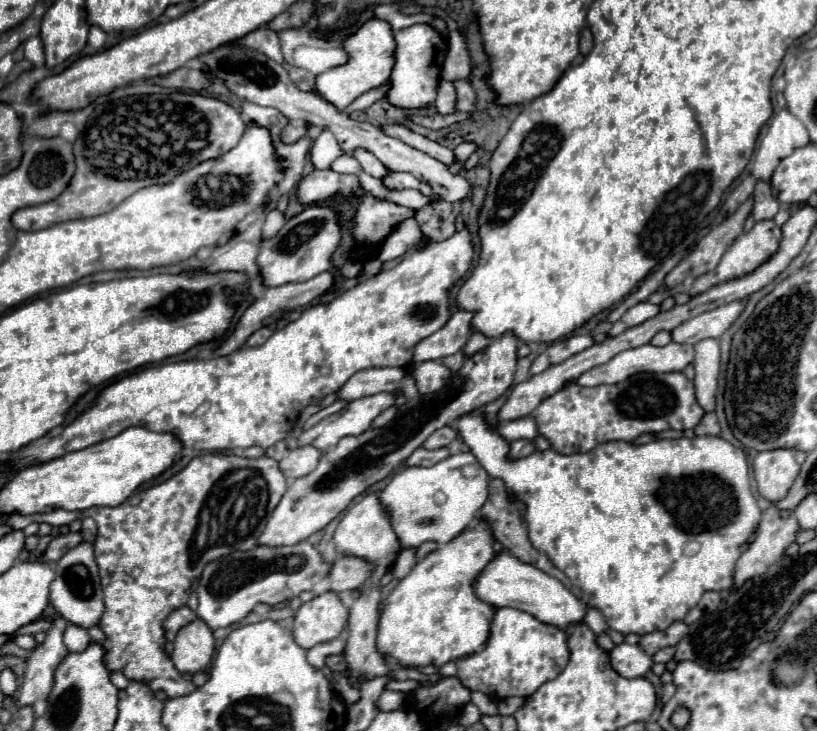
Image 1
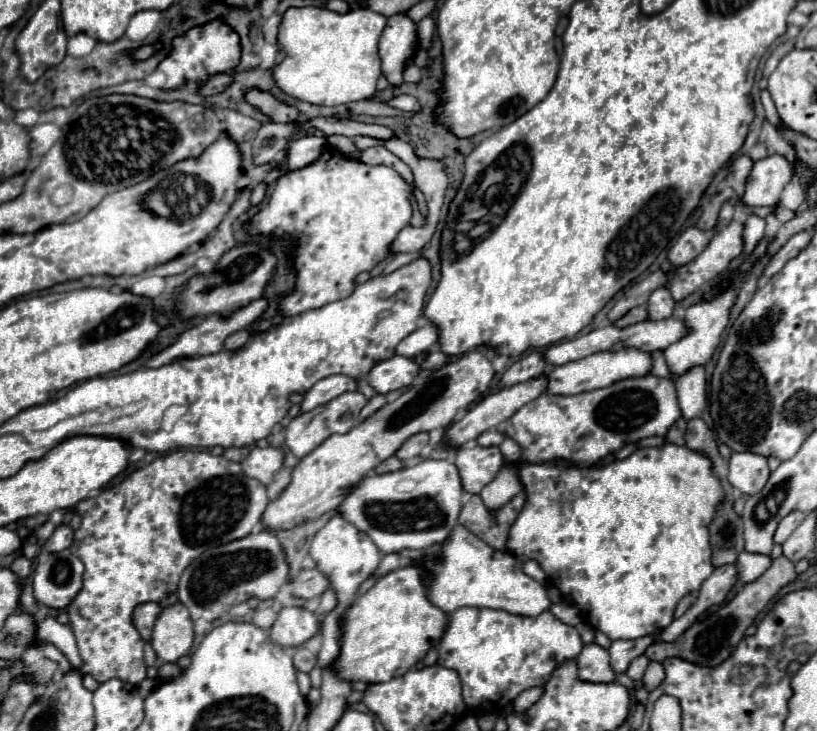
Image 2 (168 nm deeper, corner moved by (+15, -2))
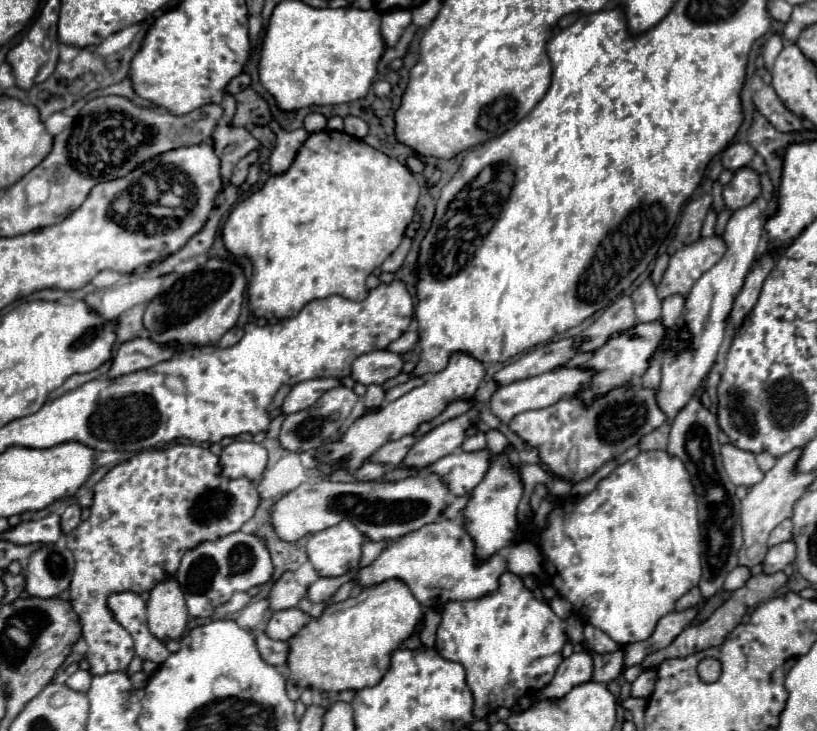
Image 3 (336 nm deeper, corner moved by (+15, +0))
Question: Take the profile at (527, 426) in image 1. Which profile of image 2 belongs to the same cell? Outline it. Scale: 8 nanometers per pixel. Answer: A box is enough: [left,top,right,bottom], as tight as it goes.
[477,430,507,446]

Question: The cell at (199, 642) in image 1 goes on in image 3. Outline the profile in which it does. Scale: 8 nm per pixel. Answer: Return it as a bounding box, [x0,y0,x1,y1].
[147,578,187,640]

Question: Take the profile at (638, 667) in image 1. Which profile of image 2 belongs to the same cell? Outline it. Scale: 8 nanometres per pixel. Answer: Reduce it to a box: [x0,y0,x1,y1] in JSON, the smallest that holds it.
[577,644,617,682]

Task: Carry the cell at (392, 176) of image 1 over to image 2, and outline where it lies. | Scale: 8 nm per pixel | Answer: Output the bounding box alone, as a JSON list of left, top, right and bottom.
[247,146,411,316]

